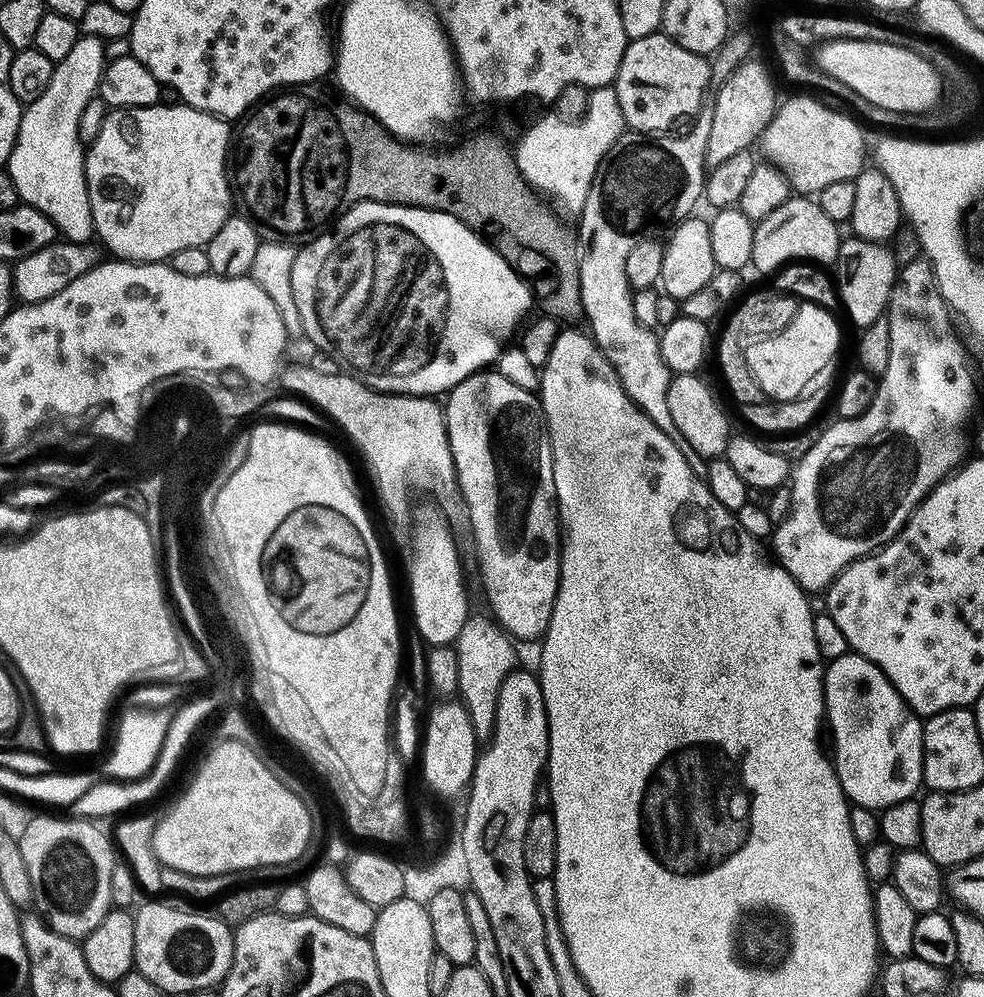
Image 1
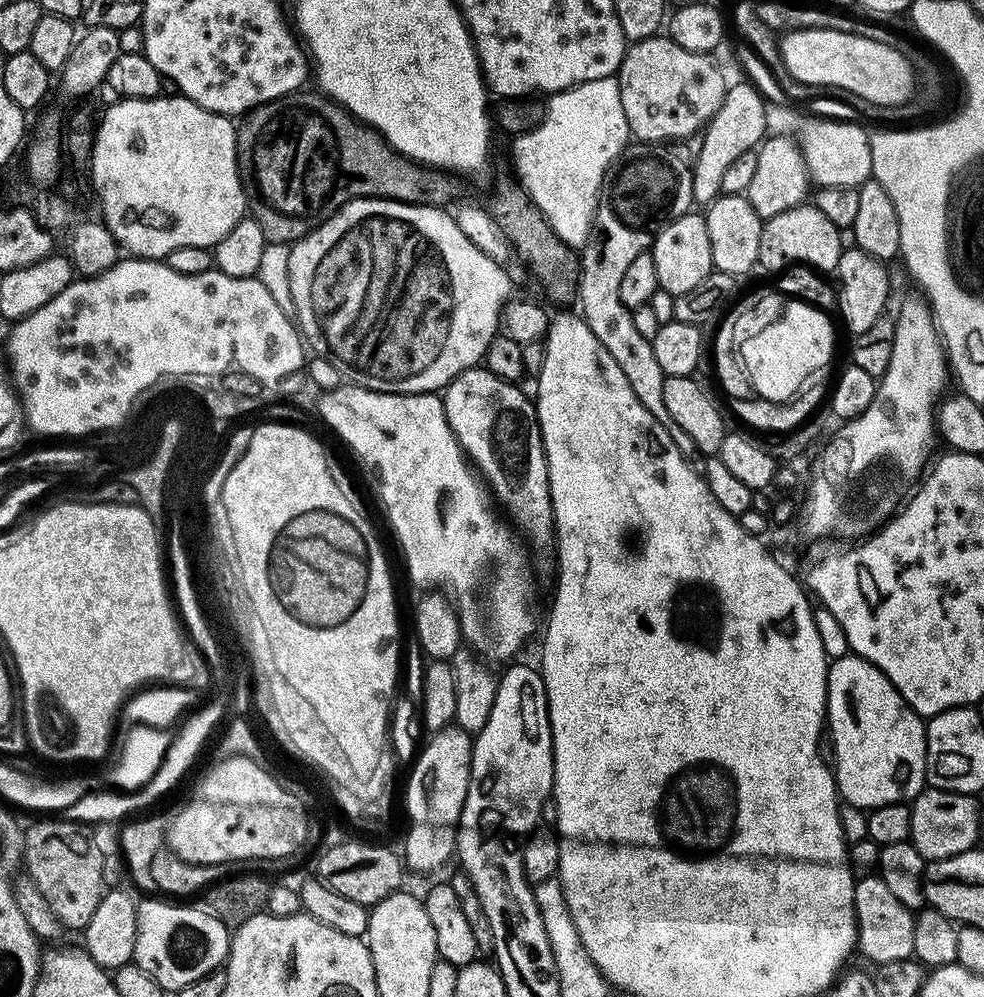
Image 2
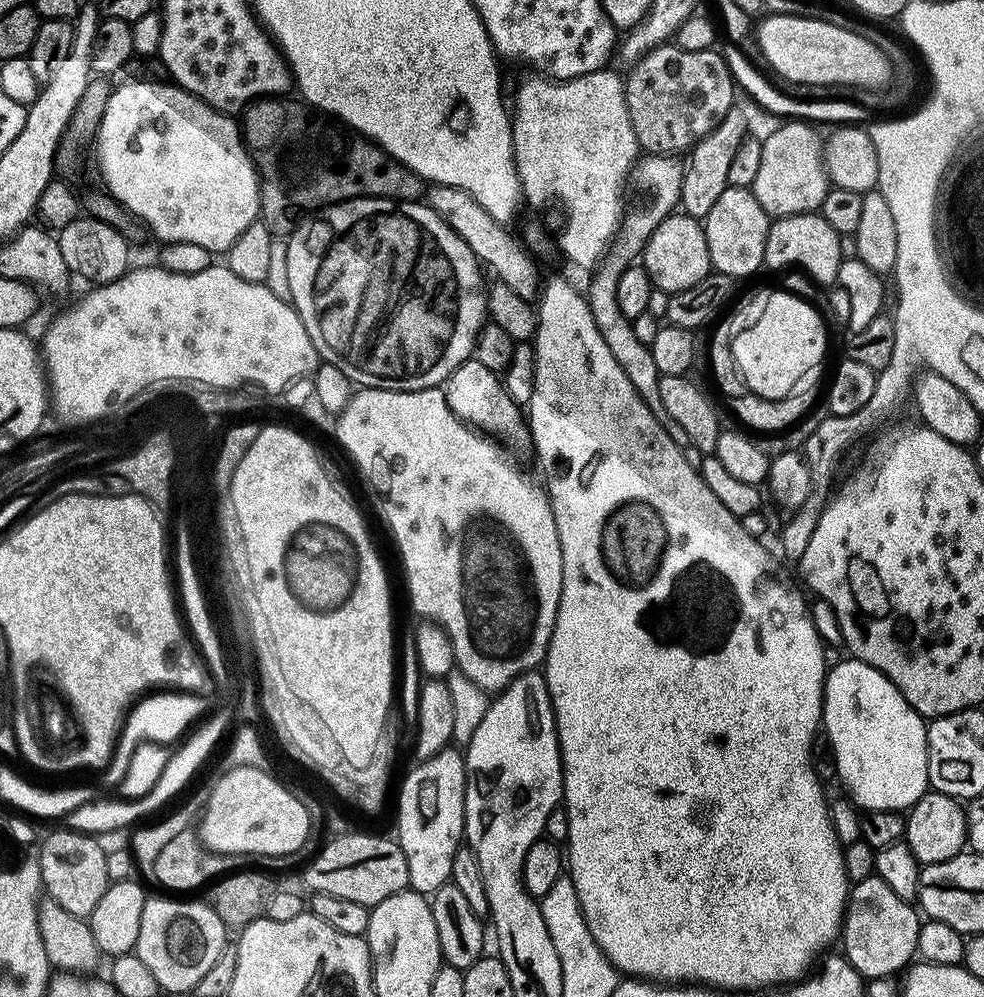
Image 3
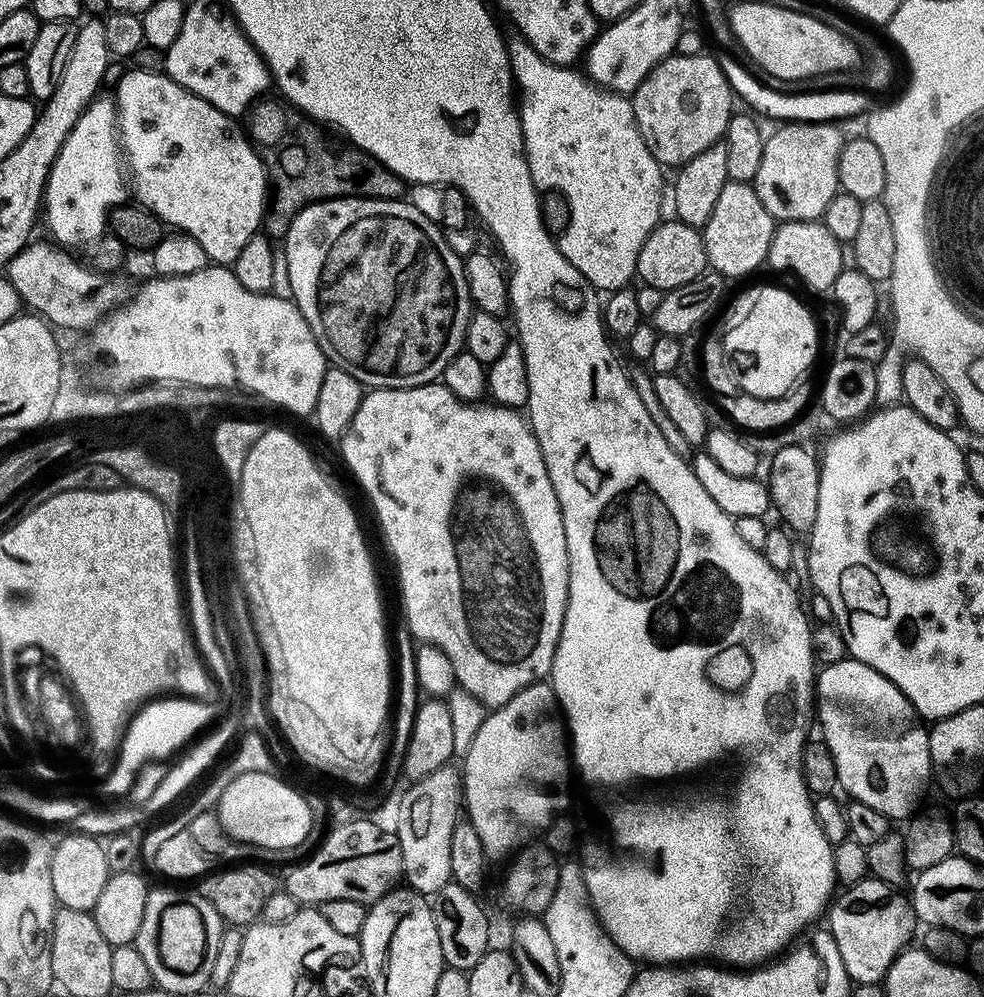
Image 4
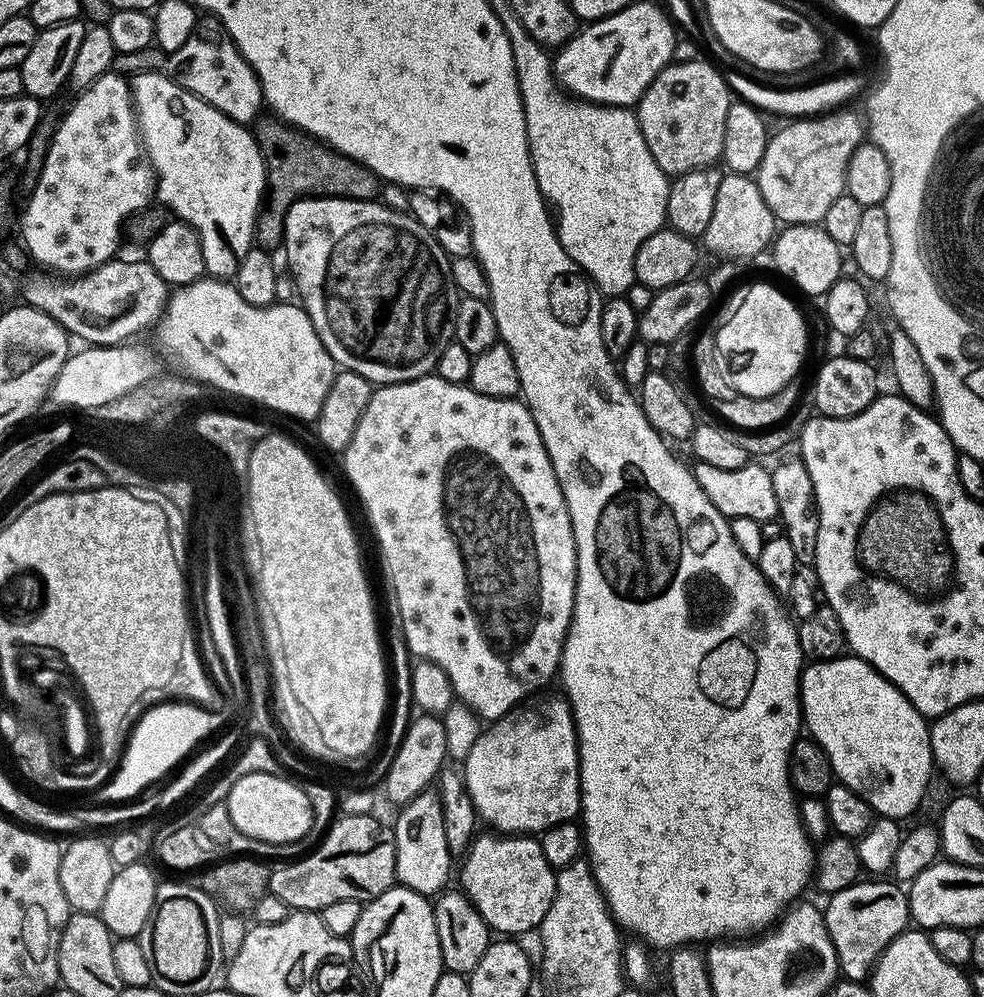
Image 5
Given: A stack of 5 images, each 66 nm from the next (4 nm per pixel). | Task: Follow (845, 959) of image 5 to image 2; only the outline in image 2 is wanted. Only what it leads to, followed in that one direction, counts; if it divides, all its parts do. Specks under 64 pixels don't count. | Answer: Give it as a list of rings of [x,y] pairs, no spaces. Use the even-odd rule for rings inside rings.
[[[879,875],[861,877],[854,892],[856,907],[856,942],[859,955],[873,960],[879,966],[886,962],[907,960],[914,953],[914,922],[916,917],[913,909],[902,906],[898,898],[886,887],[886,882]]]

